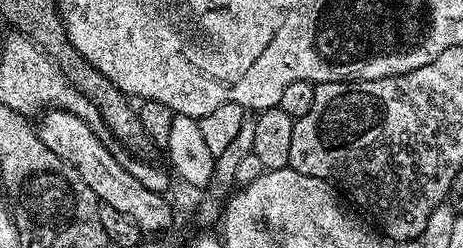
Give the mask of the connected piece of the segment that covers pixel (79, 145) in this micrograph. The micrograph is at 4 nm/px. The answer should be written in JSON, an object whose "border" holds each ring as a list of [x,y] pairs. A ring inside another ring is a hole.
{"border":[[[47,109],[38,116],[37,119],[38,135],[62,160],[73,165],[81,173],[82,180],[93,189],[93,193],[99,198],[100,204],[105,207],[112,207],[137,225],[140,232],[163,231],[171,223],[171,207],[167,204],[167,195],[145,189],[125,165],[121,165],[119,155],[111,152],[105,144],[102,143],[100,132],[93,130],[81,117],[77,117],[68,111],[58,109]],[[39,122],[39,123],[38,123]]]}

